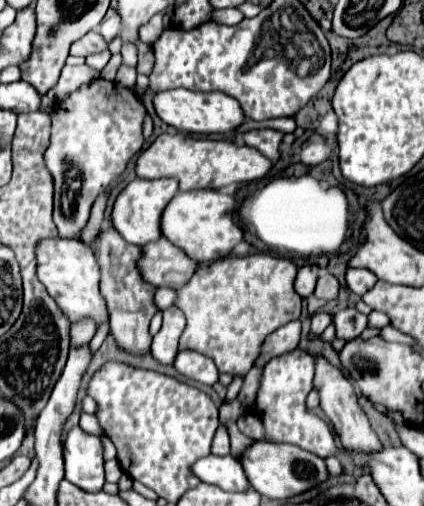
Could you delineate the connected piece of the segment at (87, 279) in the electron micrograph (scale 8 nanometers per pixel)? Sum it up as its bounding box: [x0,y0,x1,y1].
[36,238,108,324]

